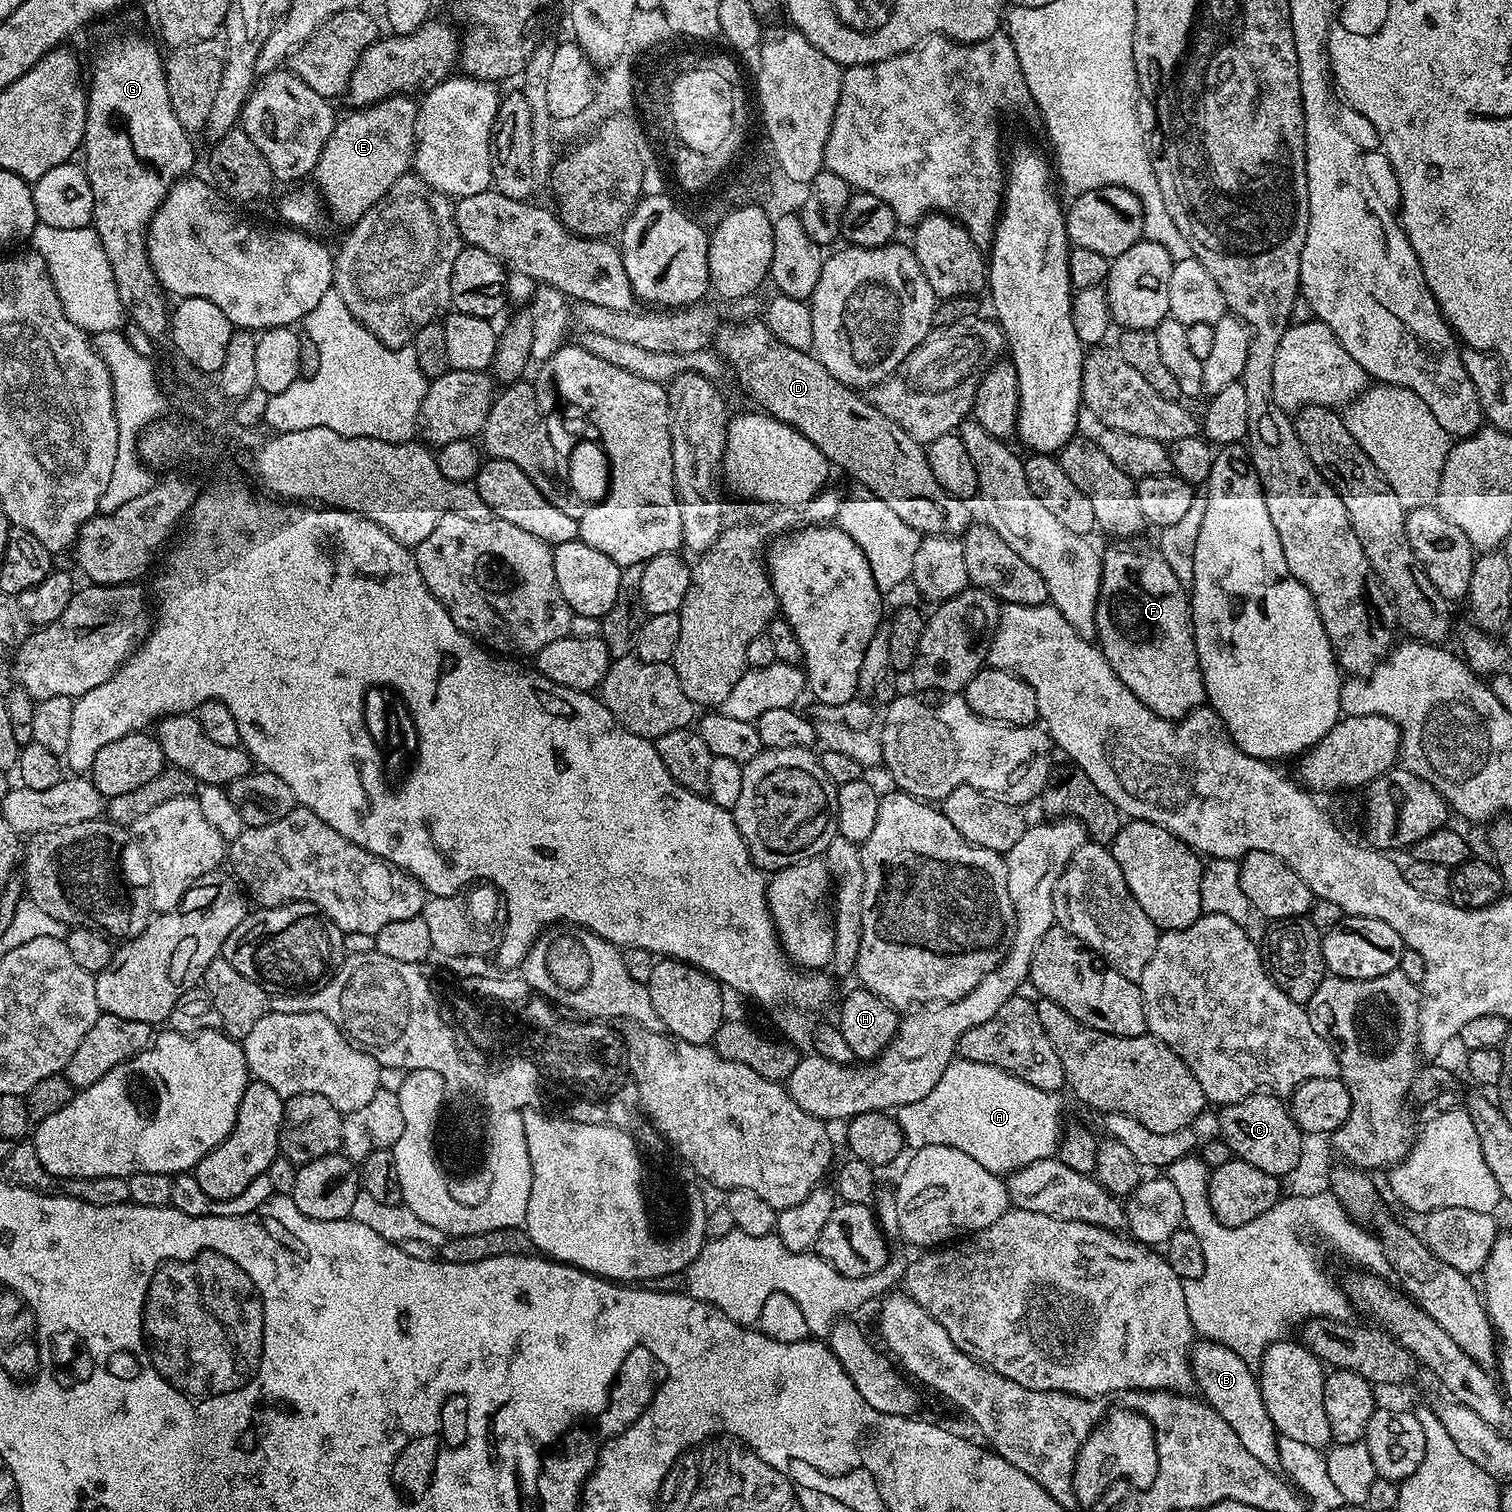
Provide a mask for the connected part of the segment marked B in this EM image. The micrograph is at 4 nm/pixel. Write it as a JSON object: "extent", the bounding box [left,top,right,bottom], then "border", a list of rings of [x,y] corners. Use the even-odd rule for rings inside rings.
{"extent":[1190,1339,1280,1469],"border":[[[1201,1339],[1193,1347],[1190,1359],[1194,1382],[1198,1388],[1200,1386],[1203,1399],[1228,1423],[1230,1430],[1238,1434],[1238,1442],[1246,1446],[1250,1458],[1258,1458],[1258,1462],[1267,1468],[1279,1469],[1280,1436],[1266,1410],[1266,1402],[1262,1402],[1260,1381],[1253,1365],[1226,1346],[1206,1339]]]}

